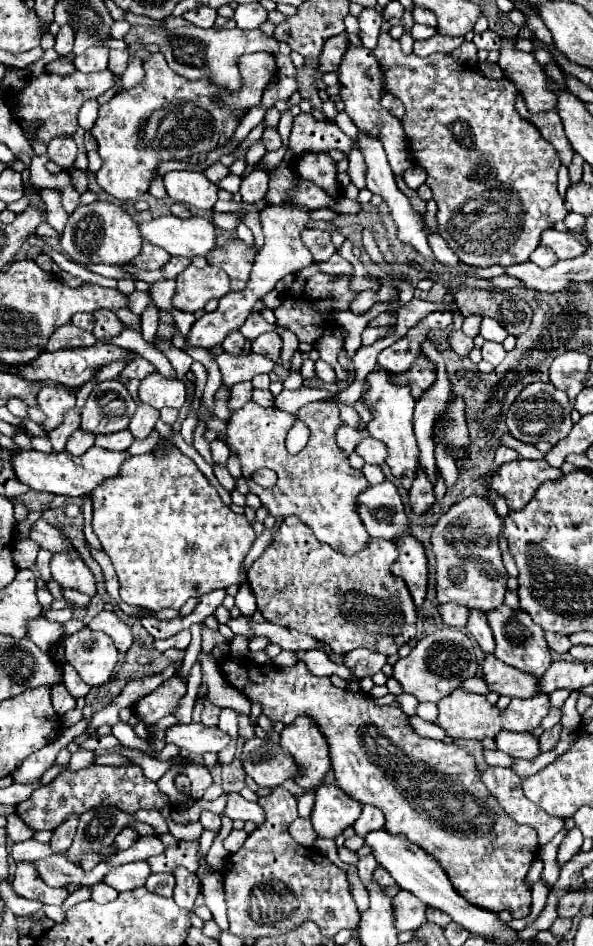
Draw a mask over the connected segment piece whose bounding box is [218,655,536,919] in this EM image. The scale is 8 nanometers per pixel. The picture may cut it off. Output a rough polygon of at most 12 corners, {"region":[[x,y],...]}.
{"region":[[226,655],[272,723],[308,715],[336,785],[516,919],[536,831],[398,703]]}

